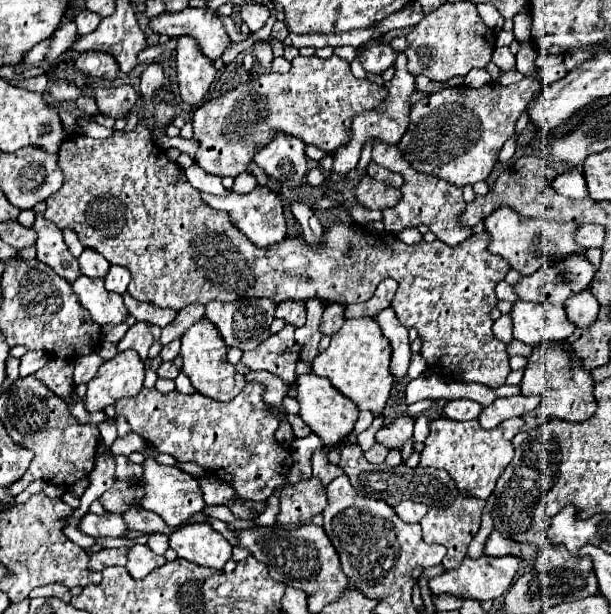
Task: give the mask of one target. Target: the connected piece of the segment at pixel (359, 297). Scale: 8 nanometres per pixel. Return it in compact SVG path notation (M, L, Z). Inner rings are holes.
M143 118L133 132L123 134L117 130L109 140L71 134L57 152L57 164L65 176L63 186L53 196L49 196L47 210L43 212L43 216L61 230L71 228L85 248L105 256L109 264L125 266L131 272L131 284L127 292L135 300L175 310L195 302L233 302L237 298L253 296L269 298L275 304L285 300L307 302L311 298L319 298L323 306L331 302L347 306L369 300L383 278L395 278L399 282L397 294L393 296L395 316L405 328L417 330L421 338L421 356L425 358L431 372L461 382L477 382L493 390L505 384L505 378L511 372L509 354L505 344L495 340L491 332L493 320L489 312L497 304L495 286L507 276L511 266L507 260L487 252L489 238L485 232L471 236L457 248L451 248L441 240L421 240L413 246L407 246L403 252L403 242L395 234L371 234L361 224L347 226L337 220L325 224L325 248L313 248L313 244L297 238L297 234L286 237L275 246L257 248L235 226L231 226L225 212L217 212L201 202L199 190L195 190L185 180L183 168L171 162L165 156L165 150L157 148L149 136L151 132L147 118Z

